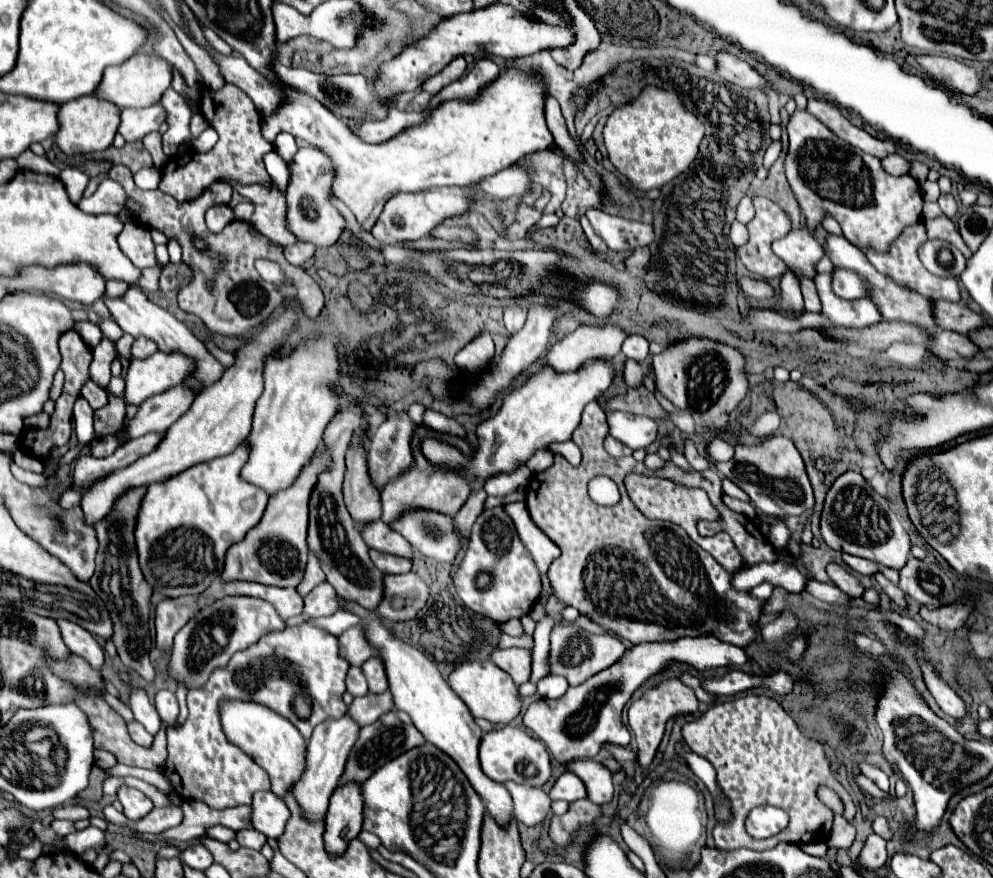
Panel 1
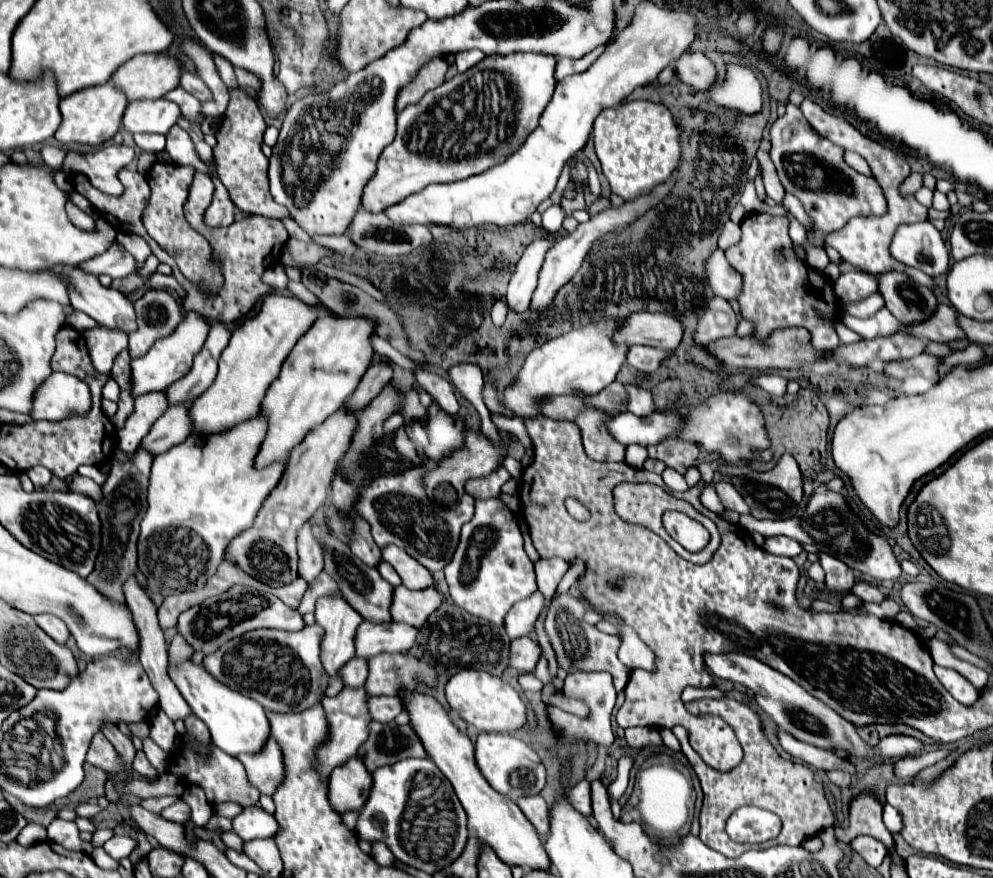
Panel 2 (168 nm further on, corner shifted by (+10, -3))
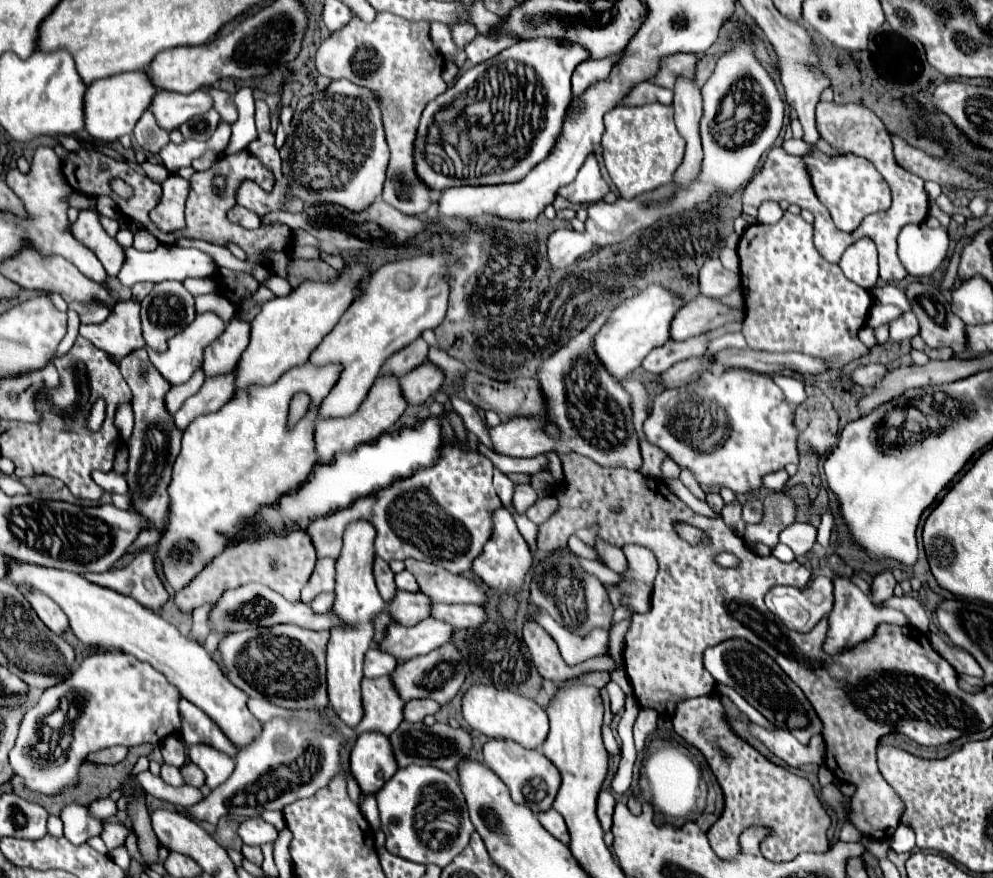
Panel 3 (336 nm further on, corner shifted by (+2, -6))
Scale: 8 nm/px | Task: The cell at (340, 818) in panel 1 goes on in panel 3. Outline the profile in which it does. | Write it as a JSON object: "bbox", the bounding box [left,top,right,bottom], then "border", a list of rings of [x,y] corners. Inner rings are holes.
{"bbox":[350,733,396,795],"border":[[[362,733],[350,753],[350,771],[362,795],[374,795],[396,773],[396,761],[388,737],[380,733]]]}

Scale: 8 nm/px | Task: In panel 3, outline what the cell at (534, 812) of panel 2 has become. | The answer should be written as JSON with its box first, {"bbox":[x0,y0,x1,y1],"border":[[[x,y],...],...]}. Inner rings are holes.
{"bbox":[538,809,568,843],"border":[[[548,809],[546,813],[538,813],[538,821],[546,827],[548,833],[552,833],[558,841],[562,843],[568,843],[568,829],[564,825],[564,819],[562,815],[556,811],[556,809]]]}

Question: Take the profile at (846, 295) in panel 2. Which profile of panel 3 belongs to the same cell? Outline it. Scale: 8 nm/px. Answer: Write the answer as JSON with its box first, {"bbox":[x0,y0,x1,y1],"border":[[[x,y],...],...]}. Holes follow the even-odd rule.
{"bbox":[898,223,948,277],"border":[[[924,223],[906,225],[898,235],[898,257],[908,275],[932,277],[948,257],[946,227],[930,229]]]}

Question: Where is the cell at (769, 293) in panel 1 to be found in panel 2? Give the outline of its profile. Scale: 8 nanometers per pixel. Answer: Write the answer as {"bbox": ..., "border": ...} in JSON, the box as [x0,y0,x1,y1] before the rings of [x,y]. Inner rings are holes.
{"bbox":[704,250,742,300],"border":[[[714,250],[712,256],[704,264],[706,270],[706,282],[712,288],[716,296],[722,296],[726,300],[734,300],[738,296],[742,278],[740,274],[726,262],[724,250]]]}

